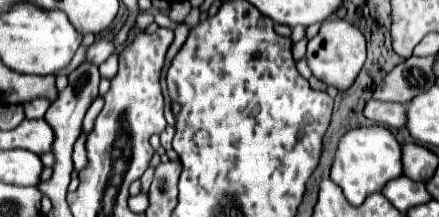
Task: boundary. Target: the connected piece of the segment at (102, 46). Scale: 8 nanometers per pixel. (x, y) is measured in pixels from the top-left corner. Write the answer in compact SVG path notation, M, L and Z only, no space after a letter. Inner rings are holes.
M113 36L111 38L99 38L95 40L89 50L87 50L87 60L93 62L93 64L101 64L105 62L115 50L115 42L113 42Z

